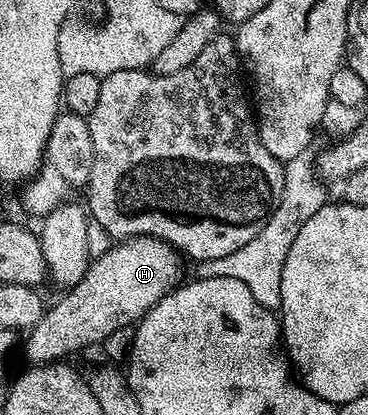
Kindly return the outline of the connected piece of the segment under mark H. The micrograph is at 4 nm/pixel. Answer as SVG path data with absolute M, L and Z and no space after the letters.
M138 236L136 238L126 238L113 244L106 254L101 254L92 259L89 270L75 284L64 291L65 294L53 307L51 305L44 311L42 317L33 325L33 329L28 331L25 342L25 354L33 364L42 362L55 362L68 359L68 354L73 354L76 350L81 350L84 346L100 347L115 332L115 328L133 326L141 321L141 318L155 303L168 294L170 290L176 290L181 278L181 262L183 258L173 247L166 242L160 242L157 238L148 236Z

